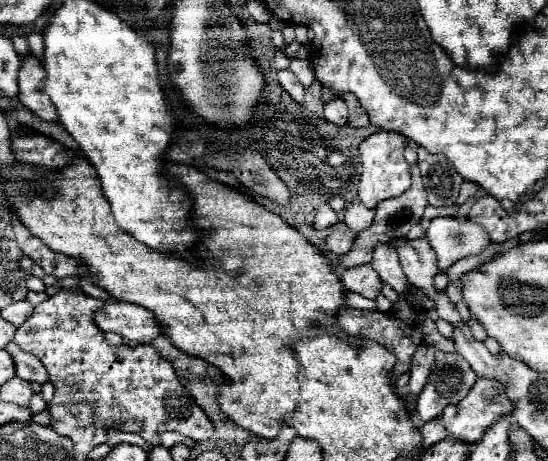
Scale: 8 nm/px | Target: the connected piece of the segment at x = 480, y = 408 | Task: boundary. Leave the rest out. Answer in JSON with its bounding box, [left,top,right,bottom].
[441,378,513,444]

